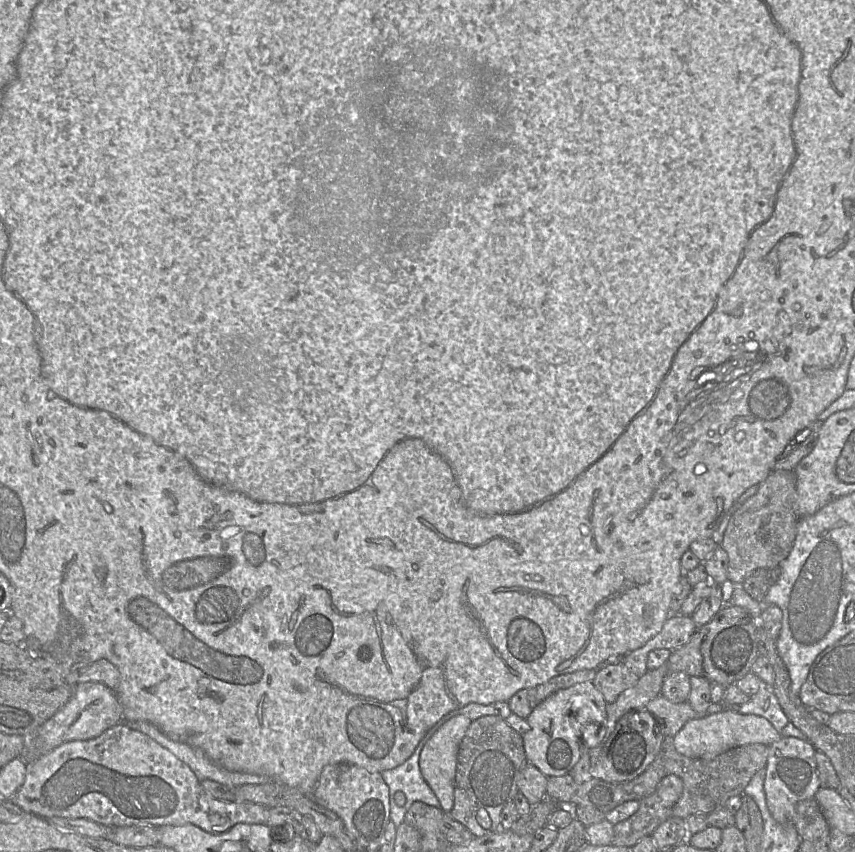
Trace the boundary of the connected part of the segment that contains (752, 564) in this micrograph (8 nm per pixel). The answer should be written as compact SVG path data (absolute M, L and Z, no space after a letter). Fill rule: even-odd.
M773 470L768 477L758 484L757 492L749 497L740 508L730 516L725 527L721 546L727 552L729 563L728 580L742 583L756 569L773 569L790 553L797 534L799 522L797 515L796 474L794 470Z

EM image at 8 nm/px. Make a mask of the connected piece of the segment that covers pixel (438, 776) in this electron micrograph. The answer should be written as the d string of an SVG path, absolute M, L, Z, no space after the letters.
M459 714L451 717L432 735L425 743L420 757L419 767L421 774L438 798L441 809L445 813L450 813L454 805L455 775L457 766L457 755L460 743L465 736L471 719Z

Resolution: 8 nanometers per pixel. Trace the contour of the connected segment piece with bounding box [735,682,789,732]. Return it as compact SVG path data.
M762 682L759 691L751 696L748 702L735 705L740 706L739 712L742 714L754 714L766 718L779 732L789 722L789 718L783 711L773 687L766 682Z

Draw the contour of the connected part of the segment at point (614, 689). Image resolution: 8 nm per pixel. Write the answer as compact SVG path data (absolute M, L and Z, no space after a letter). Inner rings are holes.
M622 660L612 661L597 669L593 684L607 703L617 700L622 692L637 684L640 677Z

